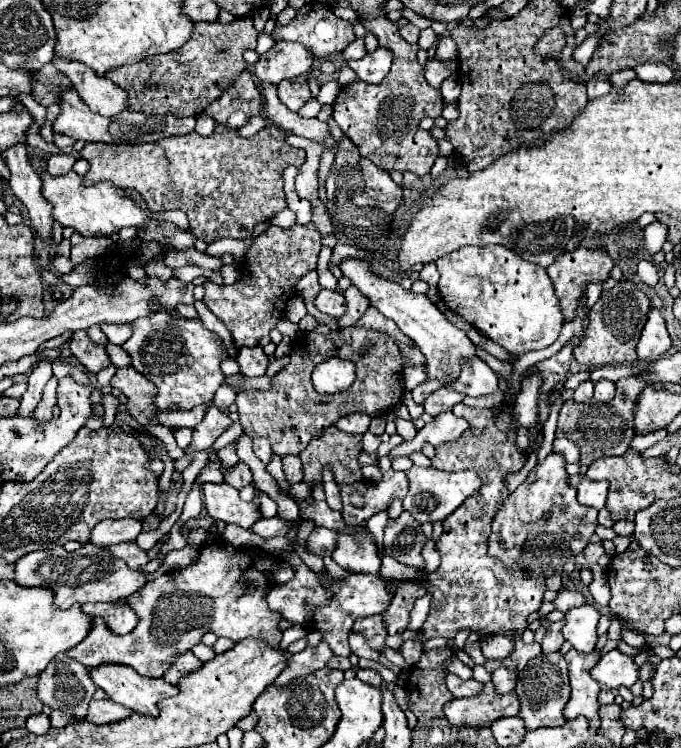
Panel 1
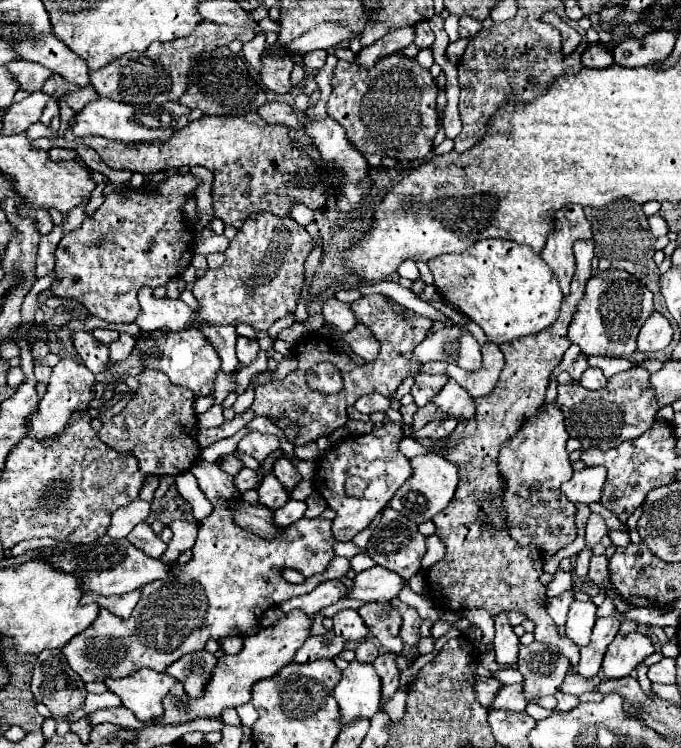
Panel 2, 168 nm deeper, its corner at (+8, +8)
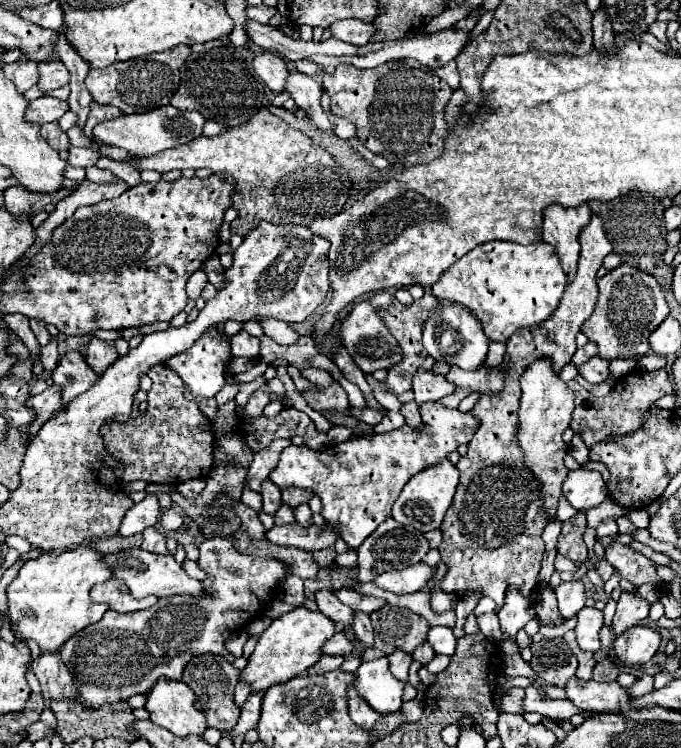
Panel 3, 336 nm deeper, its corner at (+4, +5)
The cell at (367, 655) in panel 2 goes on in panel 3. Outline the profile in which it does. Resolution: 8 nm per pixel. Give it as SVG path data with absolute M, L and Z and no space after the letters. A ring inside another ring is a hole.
M357 613L353 631L355 631L355 635L359 637L359 641L363 643L363 647L373 647L373 627L371 627L369 615L365 615L365 613Z

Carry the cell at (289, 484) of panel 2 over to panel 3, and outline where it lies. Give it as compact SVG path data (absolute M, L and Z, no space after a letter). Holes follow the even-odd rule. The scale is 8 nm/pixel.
M297 487L281 489L281 493L283 493L283 501L287 501L289 507L297 507L299 503L307 503L313 497L311 489L297 489Z

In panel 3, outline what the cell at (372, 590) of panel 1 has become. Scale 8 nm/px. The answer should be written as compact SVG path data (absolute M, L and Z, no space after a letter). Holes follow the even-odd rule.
M417 563L411 567L405 567L401 571L387 571L375 579L375 585L391 591L395 595L407 595L407 593L417 593L427 579L435 573L433 567L427 567L425 563Z

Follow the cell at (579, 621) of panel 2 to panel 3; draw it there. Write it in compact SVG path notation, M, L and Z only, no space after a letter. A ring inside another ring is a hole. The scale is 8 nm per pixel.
M583 607L577 613L577 645L583 651L591 651L595 653L599 649L599 627L603 625L603 611L595 609L595 607Z

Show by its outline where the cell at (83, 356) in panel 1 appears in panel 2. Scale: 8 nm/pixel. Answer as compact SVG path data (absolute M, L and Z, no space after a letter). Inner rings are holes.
M83 330L75 332L73 334L73 344L75 344L75 350L79 352L83 364L93 374L99 374L107 368L107 364L109 364L109 346L97 342L91 332L83 332Z

